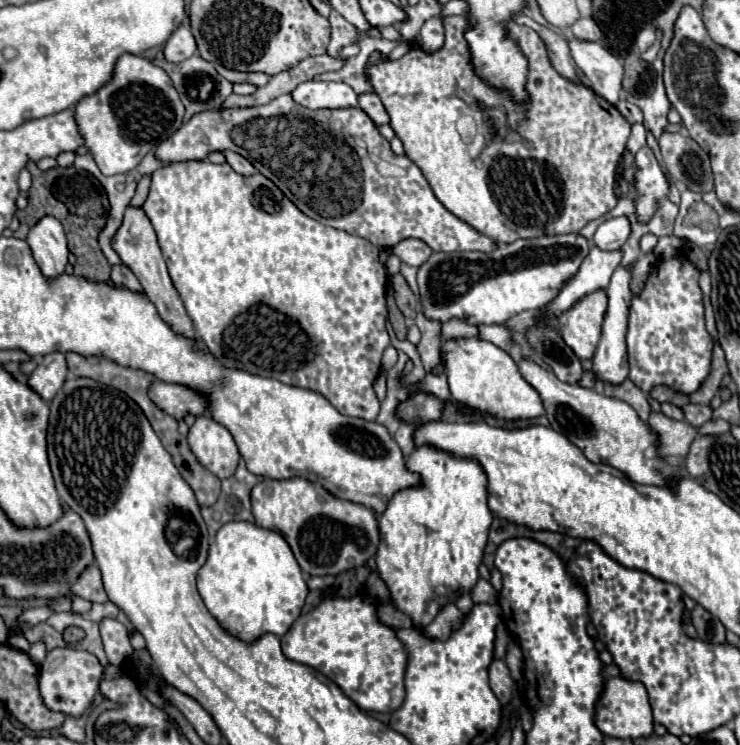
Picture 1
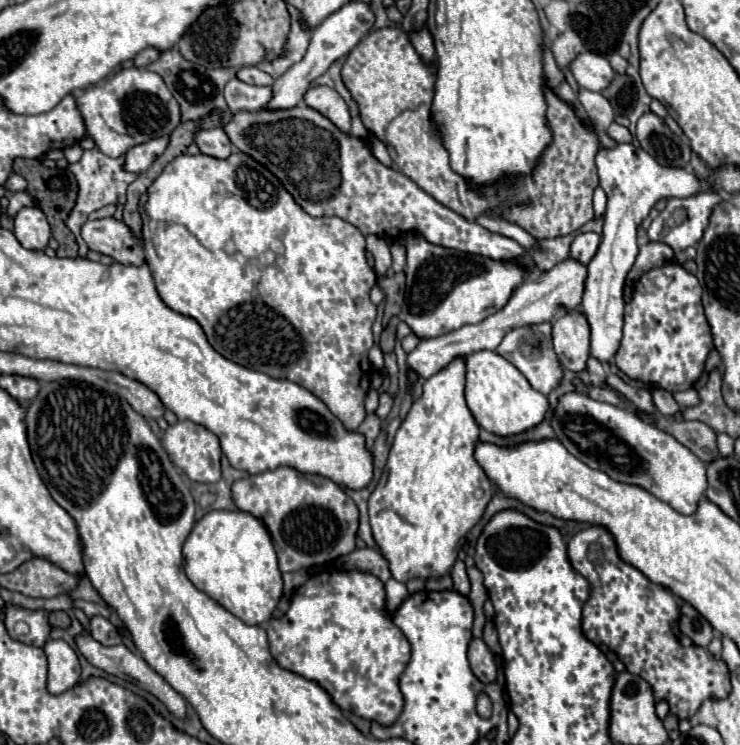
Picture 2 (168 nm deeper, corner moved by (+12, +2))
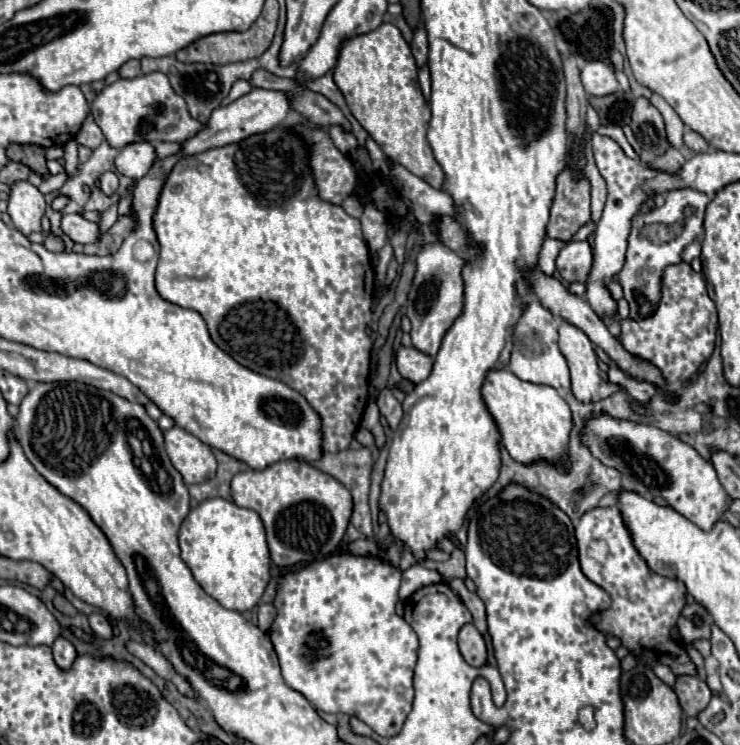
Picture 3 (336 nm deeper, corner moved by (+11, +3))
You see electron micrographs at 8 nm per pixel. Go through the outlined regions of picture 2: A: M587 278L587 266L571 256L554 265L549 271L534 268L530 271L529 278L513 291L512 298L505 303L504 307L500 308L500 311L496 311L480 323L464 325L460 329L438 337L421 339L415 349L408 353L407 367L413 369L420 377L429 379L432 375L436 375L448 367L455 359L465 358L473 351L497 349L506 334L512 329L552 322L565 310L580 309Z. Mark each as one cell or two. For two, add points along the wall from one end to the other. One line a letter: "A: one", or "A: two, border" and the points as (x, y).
A: one

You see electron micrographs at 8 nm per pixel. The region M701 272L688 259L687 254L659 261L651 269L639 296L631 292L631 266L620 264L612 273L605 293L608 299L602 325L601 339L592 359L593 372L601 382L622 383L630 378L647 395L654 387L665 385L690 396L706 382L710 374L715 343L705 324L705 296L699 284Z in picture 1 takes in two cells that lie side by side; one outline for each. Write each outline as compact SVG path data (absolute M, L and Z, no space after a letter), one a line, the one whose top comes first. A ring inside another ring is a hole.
M687 254L659 261L651 269L644 289L631 299L628 332L626 335L629 360L629 378L647 395L654 387L665 385L690 396L706 382L710 374L715 343L705 324L705 296L699 284L701 272L688 259Z
M620 264L616 267L614 273L612 273L608 287L606 287L605 290L608 306L606 307L606 314L604 315L601 339L598 342L596 352L592 359L593 372L602 383L617 384L629 378L629 360L625 338L628 332L631 299L633 299L630 287L631 279L631 266L624 267L624 265Z

